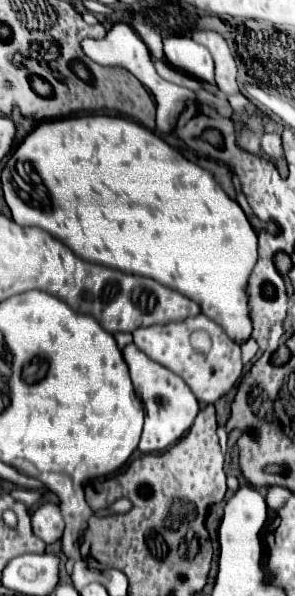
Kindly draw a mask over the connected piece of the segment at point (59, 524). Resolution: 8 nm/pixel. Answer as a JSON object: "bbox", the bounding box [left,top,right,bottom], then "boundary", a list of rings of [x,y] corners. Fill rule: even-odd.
{"bbox":[31,503,63,545],"boundary":[[[55,503],[41,505],[31,515],[31,525],[33,525],[33,533],[39,539],[43,539],[47,545],[55,543],[63,535],[63,517]]]}

